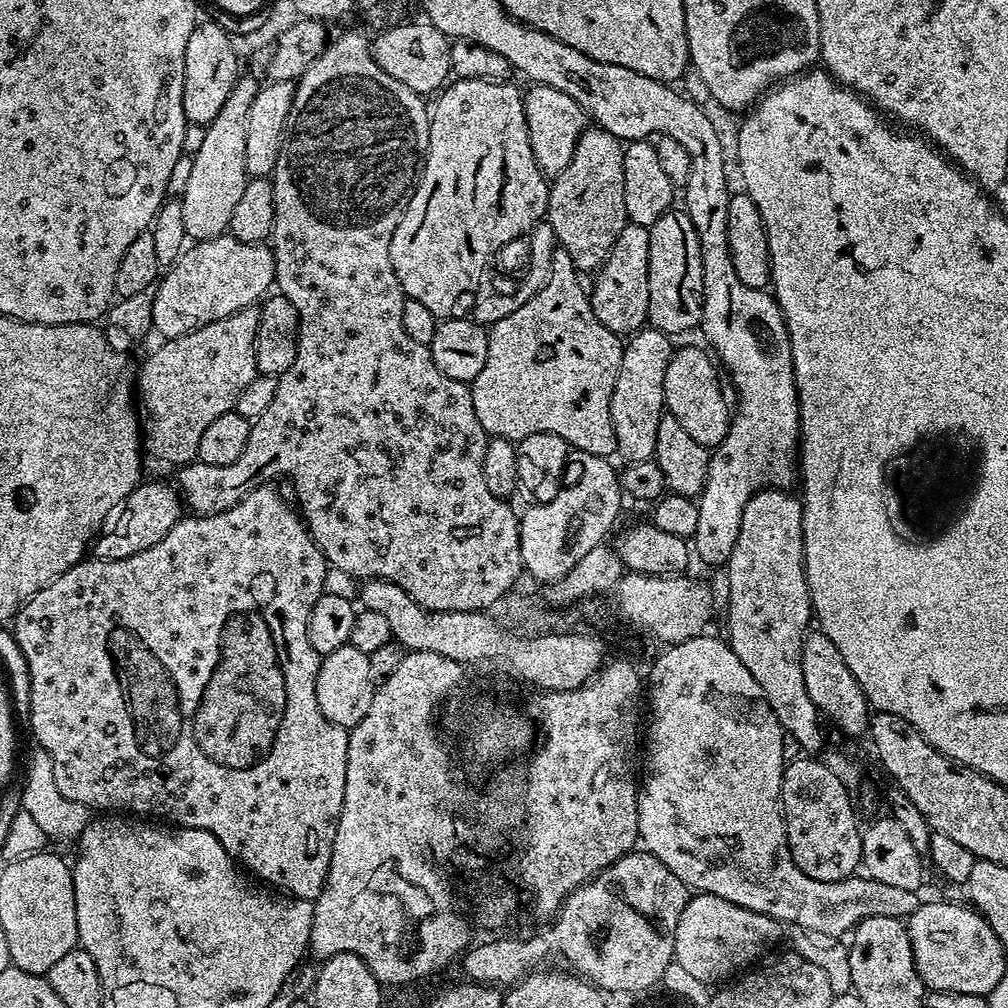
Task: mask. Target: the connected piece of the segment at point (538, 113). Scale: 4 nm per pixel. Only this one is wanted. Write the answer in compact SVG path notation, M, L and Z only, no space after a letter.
M532 84L529 89L529 92L523 93L523 97L530 146L545 177L555 178L558 174L562 174L562 170L566 170L566 166L570 166L570 158L574 158L574 148L578 138L586 127L586 117L582 106L574 102L570 94L562 94L562 90L554 90L554 86Z

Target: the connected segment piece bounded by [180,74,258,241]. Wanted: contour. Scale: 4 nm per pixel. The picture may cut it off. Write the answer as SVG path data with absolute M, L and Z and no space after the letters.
M247 74L241 75L230 90L230 98L222 102L218 118L214 118L204 128L202 146L191 157L188 177L184 180L184 201L180 204L180 220L184 223L184 232L192 236L193 241L209 240L228 232L230 214L246 190L249 174L246 171L246 122L250 118L250 105L254 103L254 94L258 81Z

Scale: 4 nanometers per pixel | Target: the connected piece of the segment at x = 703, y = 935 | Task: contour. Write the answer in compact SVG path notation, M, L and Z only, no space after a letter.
M702 892L689 899L686 910L682 910L682 918L678 918L674 934L674 960L708 986L713 983L712 980L731 977L755 965L755 960L781 936L780 921L742 906L734 906L734 902L726 902L726 898Z

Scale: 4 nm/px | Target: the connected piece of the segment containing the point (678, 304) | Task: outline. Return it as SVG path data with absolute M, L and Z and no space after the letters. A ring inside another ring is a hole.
M669 210L648 229L650 234L650 310L648 324L659 332L675 334L700 328L704 309L702 250L687 212Z

